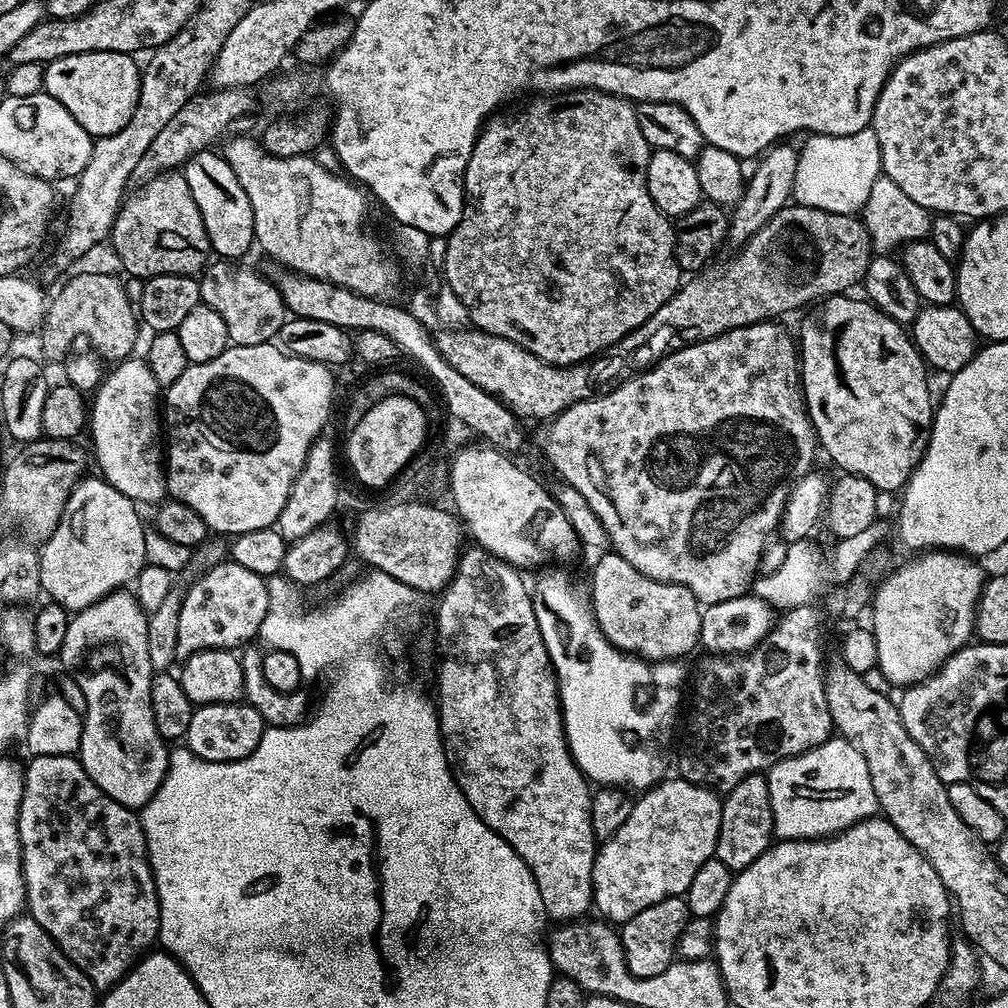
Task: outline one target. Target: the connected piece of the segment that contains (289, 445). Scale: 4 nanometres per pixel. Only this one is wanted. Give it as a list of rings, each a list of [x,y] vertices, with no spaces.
[[[272,342],[258,346],[232,344],[222,354],[218,354],[218,358],[210,358],[210,362],[189,364],[182,378],[178,378],[178,382],[171,384],[162,396],[162,424],[166,429],[167,495],[173,501],[184,503],[195,513],[200,514],[208,530],[228,538],[235,538],[250,530],[273,527],[278,514],[282,514],[282,506],[286,506],[286,498],[290,498],[290,490],[306,462],[306,454],[310,446],[327,429],[324,427],[327,426],[328,415],[332,412],[332,372],[333,369],[329,365],[286,354],[278,350]]]

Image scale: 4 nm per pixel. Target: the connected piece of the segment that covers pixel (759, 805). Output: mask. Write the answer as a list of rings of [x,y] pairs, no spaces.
[[[764,774],[747,776],[734,786],[722,800],[722,822],[718,830],[715,859],[726,862],[733,873],[741,872],[754,858],[758,858],[773,843],[770,786]]]

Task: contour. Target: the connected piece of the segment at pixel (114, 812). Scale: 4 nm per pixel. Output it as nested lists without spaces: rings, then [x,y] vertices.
[[[75,755],[68,756],[33,756],[27,761],[24,769],[24,789],[22,790],[22,802],[20,803],[20,813],[18,814],[18,838],[20,839],[20,853],[22,854],[22,870],[24,871],[24,899],[26,901],[27,915],[34,918],[34,922],[38,922],[38,926],[42,926],[42,930],[46,930],[46,934],[50,934],[50,938],[61,948],[70,958],[70,962],[74,962],[86,974],[86,978],[90,978],[90,982],[98,990],[107,990],[122,979],[127,972],[131,972],[141,960],[144,959],[146,953],[157,943],[160,934],[160,907],[158,906],[158,894],[154,886],[154,878],[152,877],[152,867],[148,861],[148,851],[146,850],[146,838],[144,831],[140,825],[140,817],[133,809],[122,806],[118,802],[114,802],[114,798],[110,798],[94,783],[86,774],[86,770],[80,765],[79,759]]]

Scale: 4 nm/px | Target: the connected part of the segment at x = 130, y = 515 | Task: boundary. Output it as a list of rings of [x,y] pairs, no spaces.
[[[85,478],[77,484],[66,502],[66,510],[49,540],[43,541],[40,553],[40,586],[53,604],[61,604],[70,614],[94,606],[104,596],[131,585],[143,570],[147,558],[146,525],[140,521],[141,509],[103,478]]]

